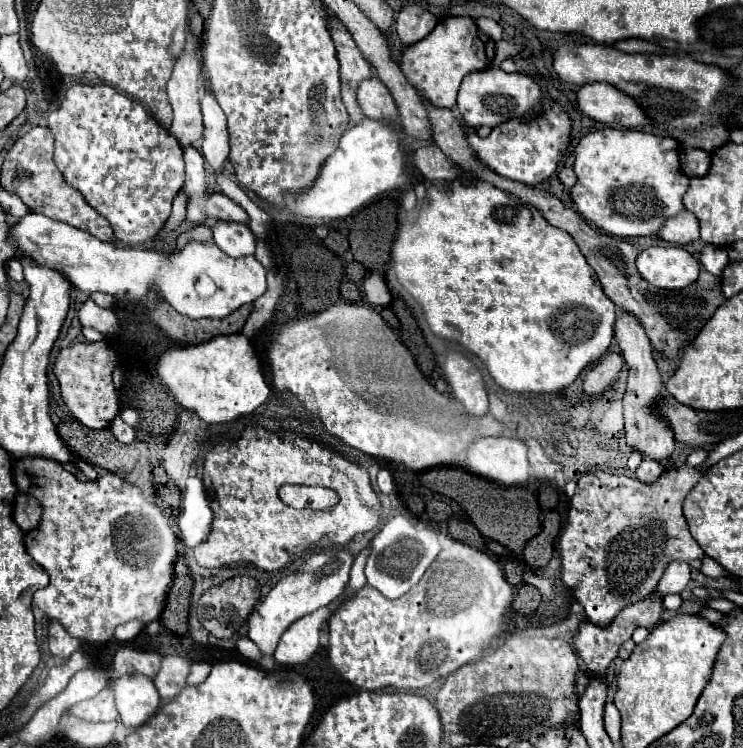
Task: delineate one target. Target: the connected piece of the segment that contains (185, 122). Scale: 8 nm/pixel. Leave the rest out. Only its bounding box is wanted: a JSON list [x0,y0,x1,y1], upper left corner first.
[168,52,202,146]

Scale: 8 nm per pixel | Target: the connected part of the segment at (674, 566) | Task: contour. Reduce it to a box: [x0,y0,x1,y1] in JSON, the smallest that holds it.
[660,562,690,594]

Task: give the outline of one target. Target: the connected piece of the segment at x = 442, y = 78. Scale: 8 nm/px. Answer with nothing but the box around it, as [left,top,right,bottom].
[396,16,494,108]

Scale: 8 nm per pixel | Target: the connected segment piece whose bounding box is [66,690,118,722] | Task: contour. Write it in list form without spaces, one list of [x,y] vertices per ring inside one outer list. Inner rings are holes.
[[[102,690],[96,698],[74,704],[66,710],[72,716],[92,716],[94,722],[110,722],[116,720],[116,704],[114,704],[114,694],[110,690]]]

